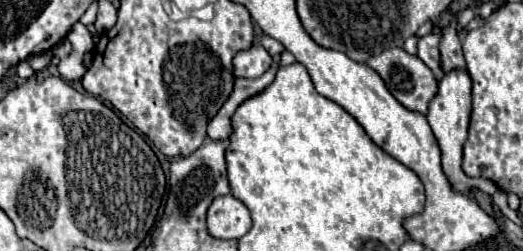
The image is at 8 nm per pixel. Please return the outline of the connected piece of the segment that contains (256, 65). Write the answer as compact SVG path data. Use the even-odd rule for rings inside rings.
M254 43L248 51L240 51L234 57L236 77L256 79L256 77L264 75L270 65L272 65L272 57L268 55L268 51L260 43Z

